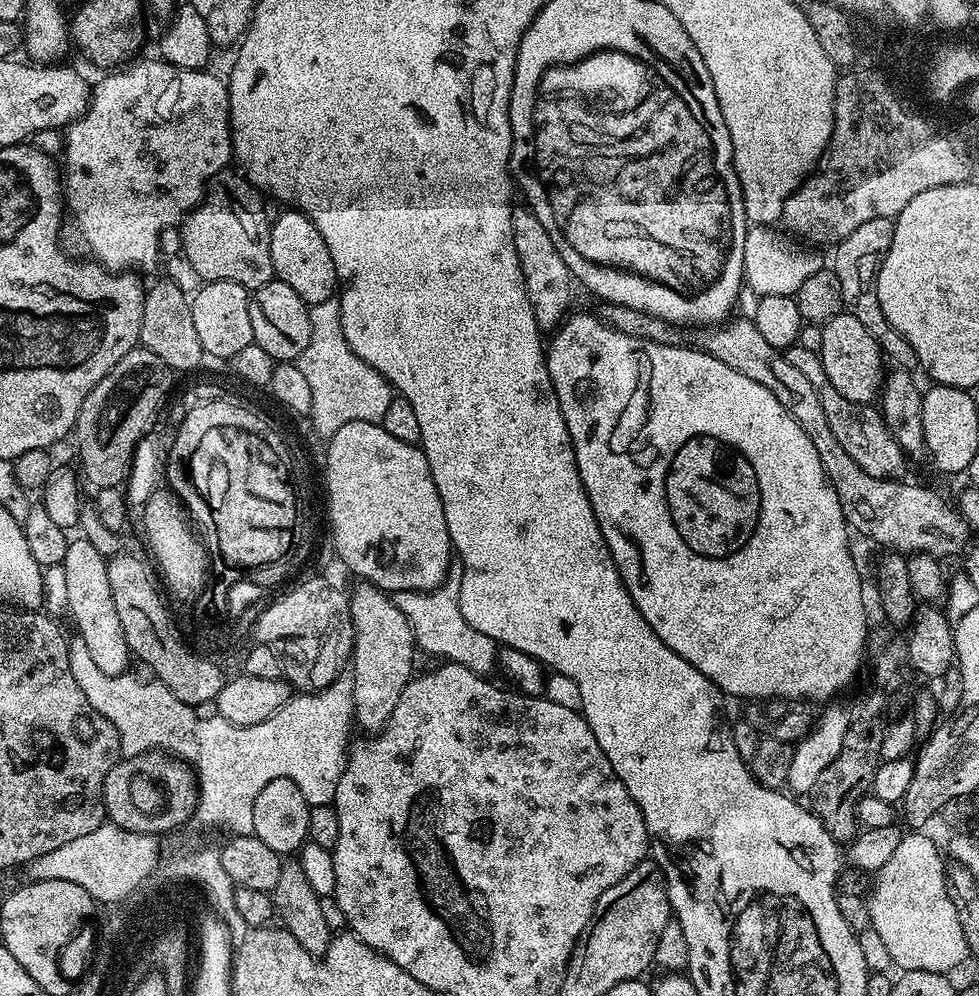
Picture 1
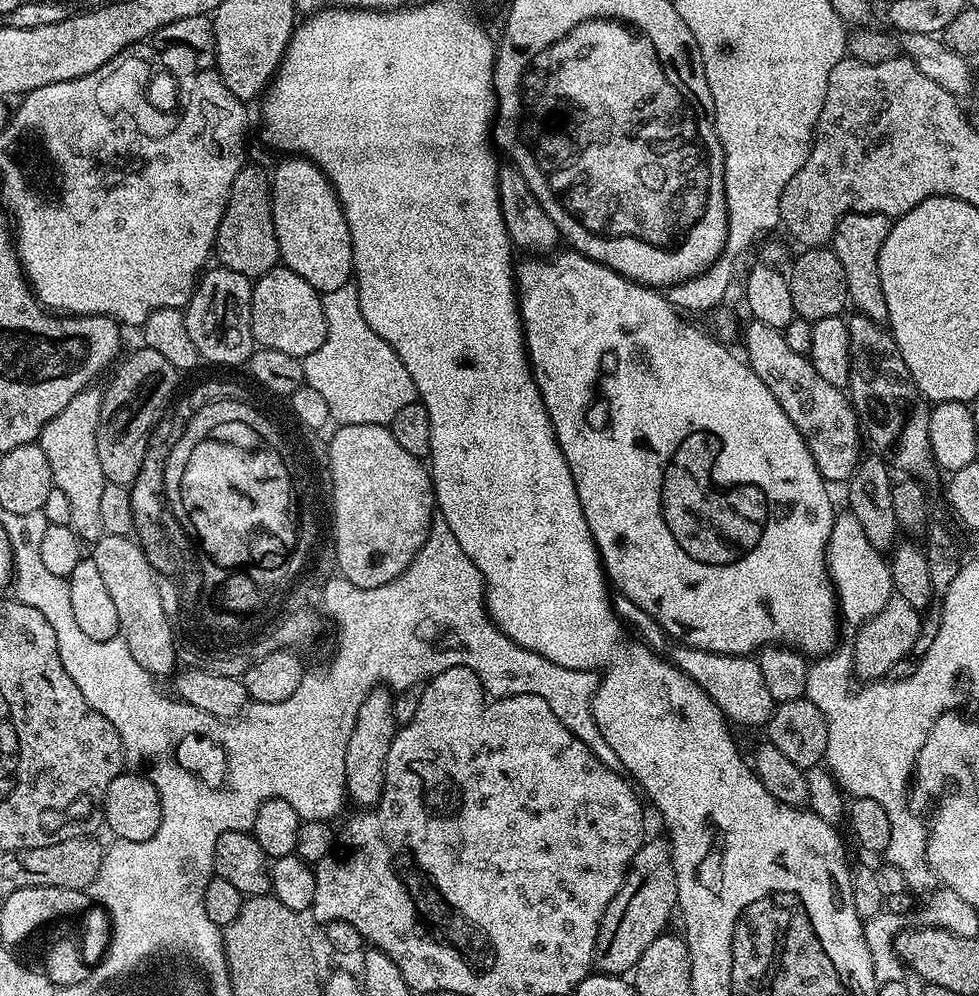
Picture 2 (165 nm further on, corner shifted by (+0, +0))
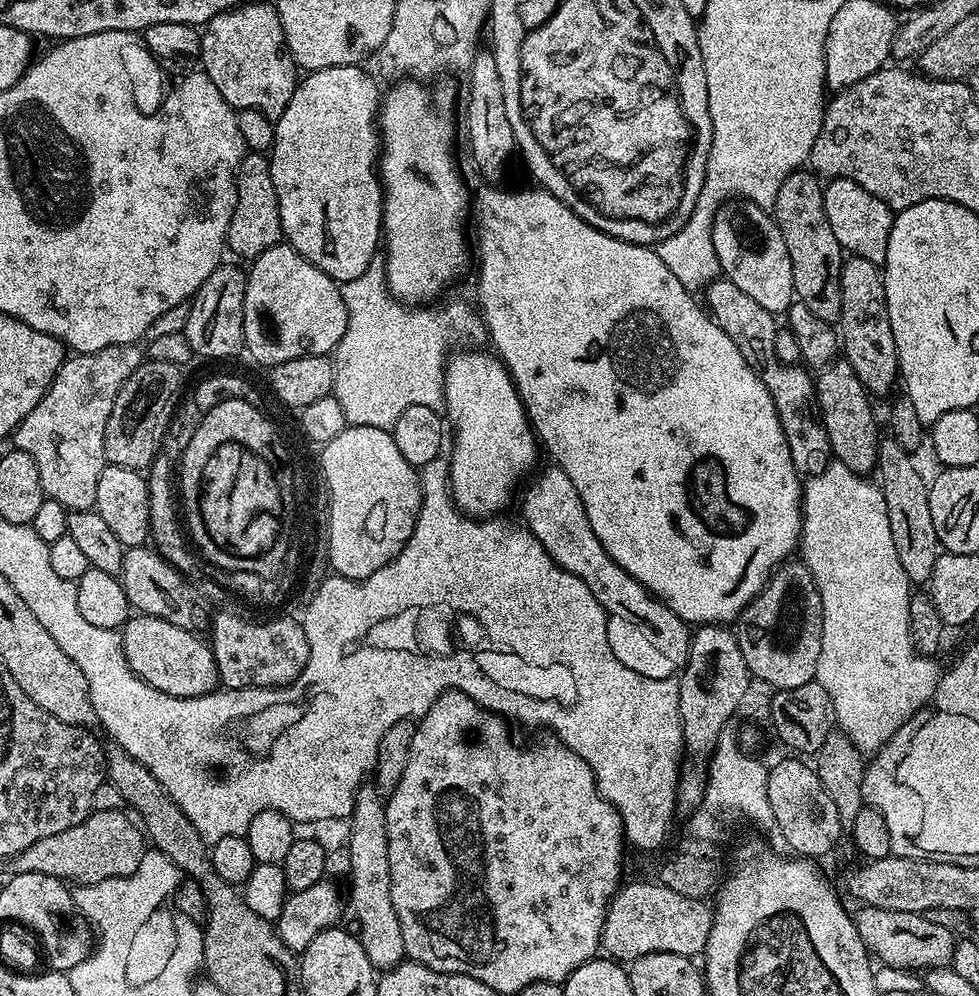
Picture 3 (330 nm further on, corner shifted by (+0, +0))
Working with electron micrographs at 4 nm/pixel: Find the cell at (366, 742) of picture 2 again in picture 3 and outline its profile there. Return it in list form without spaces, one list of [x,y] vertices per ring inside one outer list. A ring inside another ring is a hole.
[[[361,786],[356,795],[350,817],[352,833],[348,836],[348,872],[352,875],[352,908],[360,923],[358,935],[366,958],[373,968],[391,970],[405,959],[402,942],[402,922],[398,922],[398,910],[394,910],[394,873],[388,857],[388,823],[386,804],[374,786]]]

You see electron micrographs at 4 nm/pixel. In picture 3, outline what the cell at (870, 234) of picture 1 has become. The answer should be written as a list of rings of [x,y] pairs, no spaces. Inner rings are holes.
[[[838,176],[827,181],[824,188],[824,209],[826,210],[826,222],[830,222],[830,230],[834,230],[834,238],[838,238],[841,249],[845,253],[866,258],[866,262],[874,262],[877,266],[883,265],[886,258],[886,246],[890,246],[890,230],[894,219],[893,209],[886,206],[874,194],[870,194],[858,182],[848,180],[844,176]]]

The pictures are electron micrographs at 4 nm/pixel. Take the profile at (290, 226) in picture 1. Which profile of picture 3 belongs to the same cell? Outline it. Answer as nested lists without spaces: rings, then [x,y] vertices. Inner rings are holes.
[[[347,64],[346,66],[334,66],[333,68],[318,68],[307,73],[308,76],[299,81],[294,90],[294,94],[290,98],[290,102],[286,102],[286,106],[282,110],[282,114],[275,117],[276,133],[272,136],[272,152],[268,156],[268,169],[270,170],[270,178],[274,178],[276,183],[276,193],[278,194],[278,210],[280,211],[280,221],[282,222],[282,230],[284,231],[283,239],[294,250],[298,250],[298,254],[302,254],[302,258],[306,258],[314,266],[318,266],[318,270],[322,270],[322,274],[326,274],[331,280],[343,282],[350,278],[358,278],[358,274],[362,274],[362,270],[366,270],[366,266],[370,266],[370,262],[377,259],[379,249],[382,244],[382,229],[384,227],[384,185],[380,182],[380,173],[378,171],[378,149],[380,146],[380,134],[378,131],[378,113],[380,110],[380,102],[382,99],[382,88],[379,88],[370,77],[364,73],[363,67]]]

